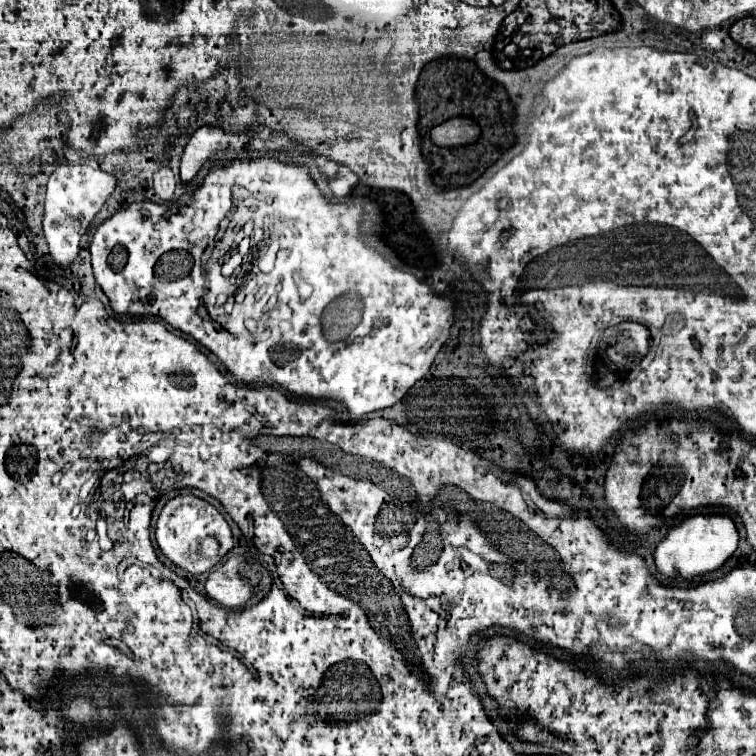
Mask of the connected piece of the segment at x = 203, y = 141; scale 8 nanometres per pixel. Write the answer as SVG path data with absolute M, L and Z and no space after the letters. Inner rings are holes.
M203 126L199 130L195 130L195 134L189 138L189 142L183 148L183 156L181 156L181 180L189 182L199 168L203 166L203 162L209 156L215 156L217 152L223 152L227 148L235 148L241 150L249 144L249 140L253 138L253 132L245 132L245 134L231 134L225 132L221 128L215 126Z

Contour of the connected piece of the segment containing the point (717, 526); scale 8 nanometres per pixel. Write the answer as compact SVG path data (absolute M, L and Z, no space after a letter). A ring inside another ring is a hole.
M695 514L673 526L655 550L655 564L663 576L695 578L705 572L713 572L725 564L735 552L739 534L735 522L723 514Z

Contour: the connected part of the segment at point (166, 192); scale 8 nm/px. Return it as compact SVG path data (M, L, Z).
M161 166L157 172L155 172L155 184L157 184L157 196L163 200L163 202L169 202L173 200L173 194L175 194L175 176L171 172L169 166Z

